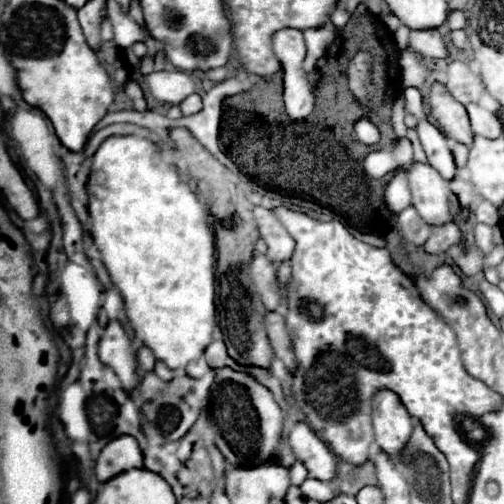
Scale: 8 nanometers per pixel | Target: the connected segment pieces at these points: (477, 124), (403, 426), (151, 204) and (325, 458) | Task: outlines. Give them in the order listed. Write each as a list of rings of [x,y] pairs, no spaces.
[[[469,103],[467,113],[469,113],[473,133],[483,135],[487,139],[495,139],[503,133],[503,123],[495,111],[489,111],[477,103]]]
[[[379,391],[373,397],[373,427],[377,445],[387,455],[399,455],[409,441],[413,419],[393,391]]]
[[[113,135],[109,139],[105,139],[105,143],[101,143],[101,147],[97,149],[95,157],[93,157],[93,165],[91,165],[91,173],[89,173],[89,181],[87,181],[87,199],[89,199],[89,217],[93,221],[93,241],[101,253],[101,261],[105,263],[109,277],[113,281],[113,285],[123,293],[125,299],[125,311],[127,311],[127,319],[135,331],[135,335],[143,341],[143,345],[147,345],[155,359],[163,361],[169,369],[185,369],[189,361],[197,361],[205,347],[211,341],[211,333],[215,327],[215,273],[213,273],[213,265],[215,265],[215,241],[213,241],[213,231],[209,225],[209,209],[207,205],[189,189],[187,183],[183,183],[177,175],[177,171],[161,161],[157,155],[153,155],[153,147],[157,147],[153,141],[137,137],[137,135]]]
[[[297,423],[289,433],[289,445],[295,457],[307,467],[309,477],[319,481],[331,481],[337,471],[337,457],[329,447],[313,433],[307,423]]]

